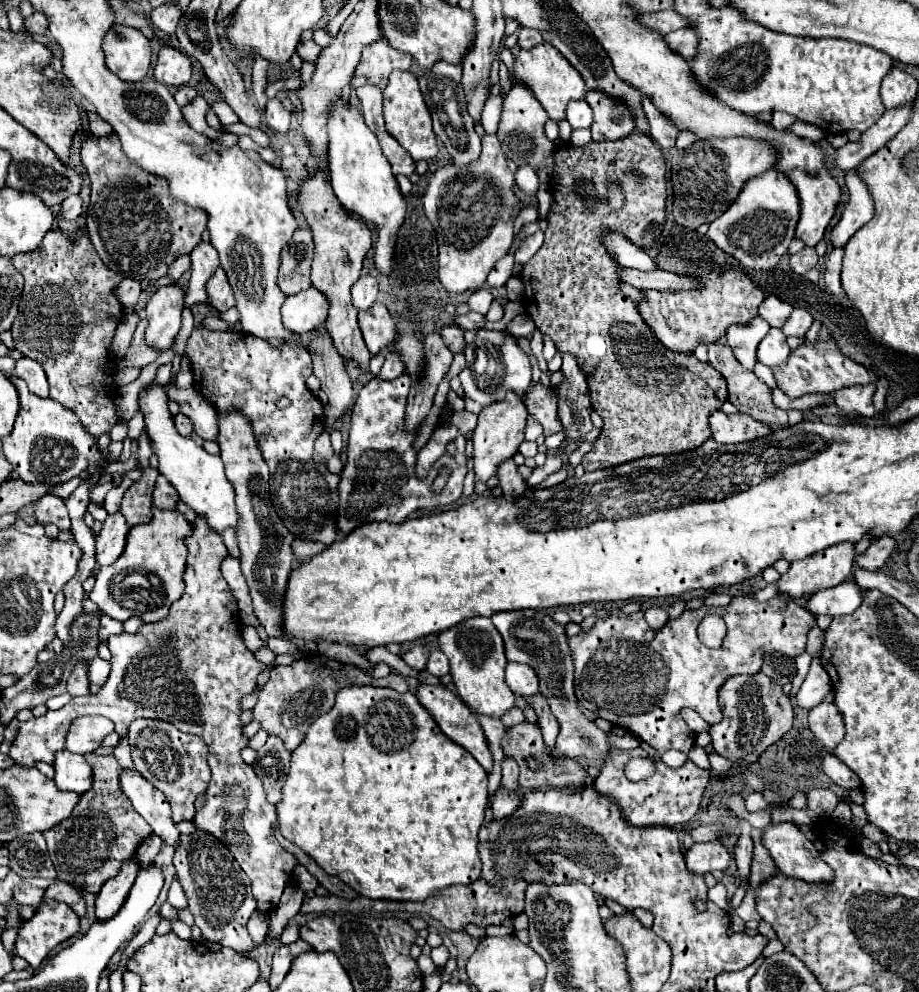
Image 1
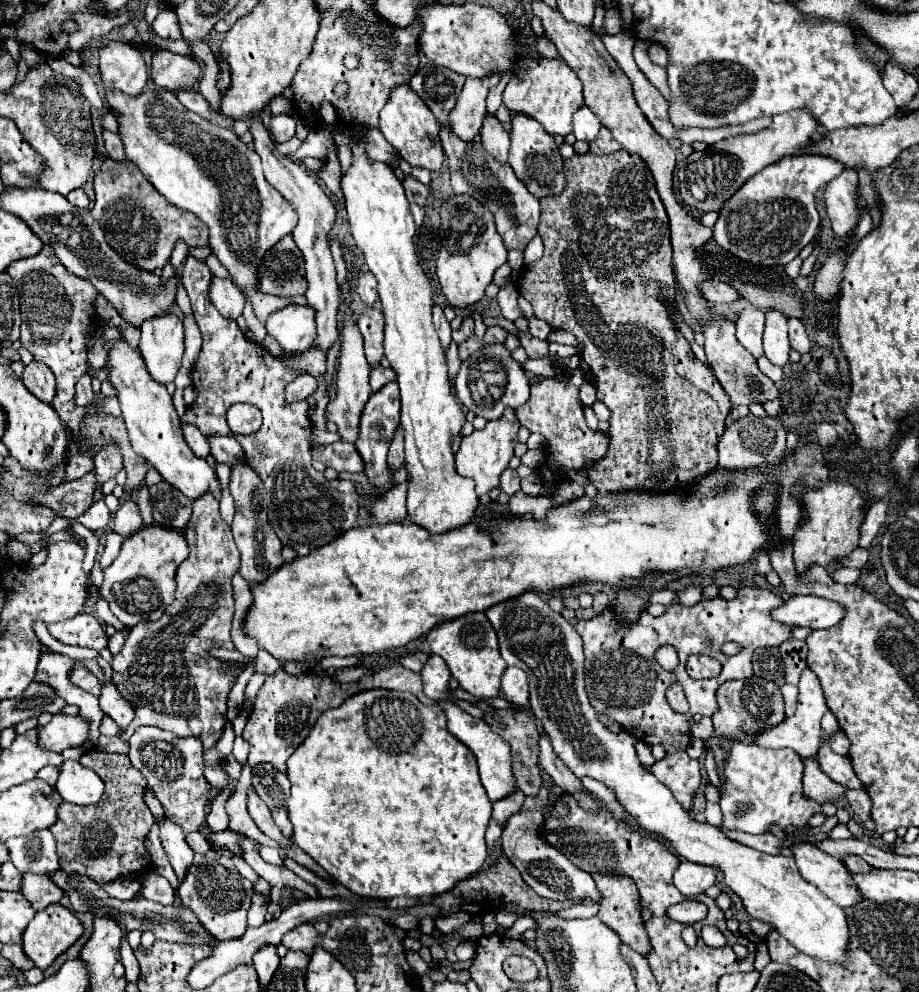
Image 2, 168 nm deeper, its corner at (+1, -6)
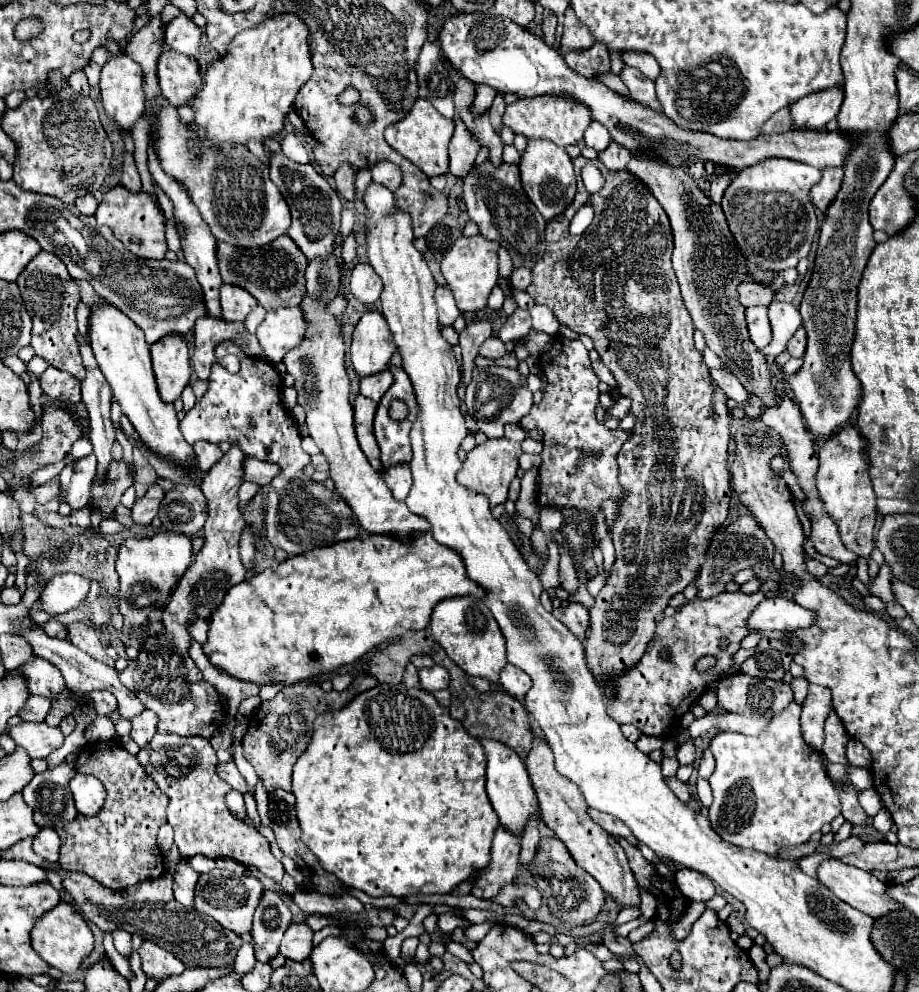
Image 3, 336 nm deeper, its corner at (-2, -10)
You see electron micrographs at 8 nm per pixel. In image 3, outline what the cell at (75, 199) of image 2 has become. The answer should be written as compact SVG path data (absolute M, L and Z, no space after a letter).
M84 195L84 197L78 197L76 199L76 207L84 215L94 215L96 213L96 207L98 207L98 201L94 199L94 195Z

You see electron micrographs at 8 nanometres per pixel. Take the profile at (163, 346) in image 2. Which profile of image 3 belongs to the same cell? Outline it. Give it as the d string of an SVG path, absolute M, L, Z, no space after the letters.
M182 337L160 339L152 345L152 363L162 401L174 403L192 375L186 341Z

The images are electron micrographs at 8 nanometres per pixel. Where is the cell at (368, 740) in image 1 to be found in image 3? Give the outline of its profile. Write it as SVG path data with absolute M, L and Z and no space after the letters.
M376 685L360 695L356 695L344 709L322 713L314 721L312 741L294 765L292 793L296 795L296 817L302 827L302 841L320 859L322 867L334 873L344 885L364 891L370 897L410 897L410 895L430 895L430 893L450 893L462 881L466 881L474 871L490 863L490 847L494 831L498 829L498 817L486 795L486 755L478 739L468 735L460 721L452 719L448 707L442 707L432 693L422 689L408 689L404 685Z

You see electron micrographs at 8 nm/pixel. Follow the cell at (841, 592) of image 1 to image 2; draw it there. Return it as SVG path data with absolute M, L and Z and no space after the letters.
M797 595L773 611L773 619L811 629L827 629L845 617L845 607L815 595Z

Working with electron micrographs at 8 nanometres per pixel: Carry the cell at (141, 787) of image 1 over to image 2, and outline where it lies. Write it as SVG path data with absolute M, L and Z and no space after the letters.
M167 817L157 821L159 825L159 837L161 837L161 845L177 873L179 879L185 877L189 865L193 863L193 849L187 845L185 841L185 833L181 833L181 829L177 829L177 825L173 825Z

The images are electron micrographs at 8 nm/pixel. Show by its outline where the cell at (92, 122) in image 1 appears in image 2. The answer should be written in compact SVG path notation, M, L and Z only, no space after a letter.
M103 129L101 137L103 137L103 145L105 145L107 155L109 155L113 161L123 161L123 159L125 159L125 151L123 151L123 143L121 143L119 135Z

